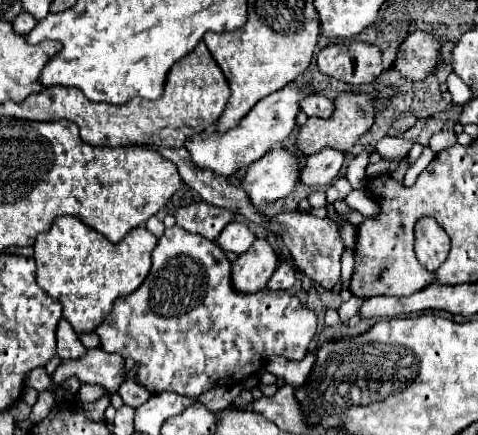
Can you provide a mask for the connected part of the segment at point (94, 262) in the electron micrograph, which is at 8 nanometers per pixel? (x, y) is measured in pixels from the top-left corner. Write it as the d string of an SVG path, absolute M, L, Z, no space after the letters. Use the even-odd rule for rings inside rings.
M71 215L57 217L49 231L35 241L37 283L63 305L63 317L77 333L93 331L111 313L113 303L133 293L151 269L151 253L157 237L145 227L129 231L119 243L111 243L99 231Z

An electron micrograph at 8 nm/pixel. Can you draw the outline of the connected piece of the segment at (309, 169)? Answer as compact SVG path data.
M325 147L319 153L309 155L305 167L301 169L301 181L305 185L329 185L329 183L333 183L345 157L347 157L345 153L339 153L339 149L333 149L333 147Z

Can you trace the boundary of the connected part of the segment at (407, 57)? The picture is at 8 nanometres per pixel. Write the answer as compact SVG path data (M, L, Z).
M413 31L397 51L395 69L411 81L427 79L437 65L441 43L427 31Z

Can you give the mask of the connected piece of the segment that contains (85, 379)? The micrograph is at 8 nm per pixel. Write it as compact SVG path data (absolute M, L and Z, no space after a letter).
M87 349L87 353L79 359L63 359L57 371L51 375L53 381L67 381L69 377L77 377L81 383L99 383L109 393L117 391L117 385L123 381L123 357L115 353L107 353L103 349Z

